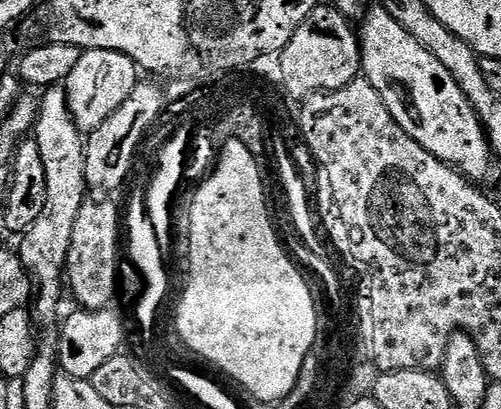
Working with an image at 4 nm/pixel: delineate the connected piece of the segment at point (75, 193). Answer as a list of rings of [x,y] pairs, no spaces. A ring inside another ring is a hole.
[[[63,86],[43,89],[39,101],[40,114],[36,120],[34,139],[42,153],[42,166],[46,166],[46,207],[34,226],[30,226],[19,237],[18,255],[32,282],[34,301],[36,300],[35,323],[41,329],[55,329],[58,324],[56,311],[60,308],[60,299],[64,292],[66,296],[66,269],[70,242],[74,238],[74,222],[78,222],[78,210],[82,210],[82,206],[89,199],[90,189],[86,182],[86,140],[74,122],[66,90]]]

